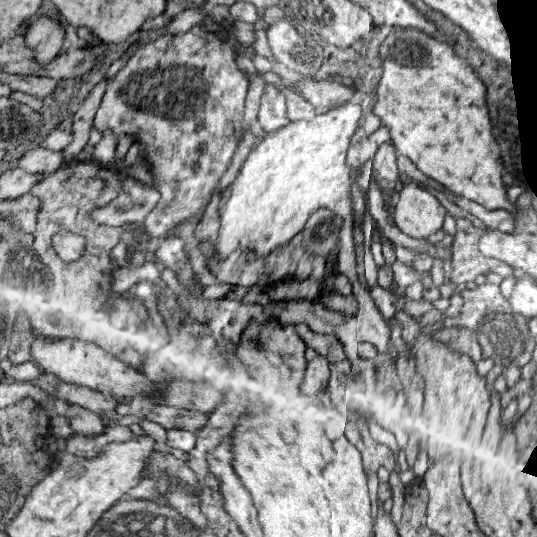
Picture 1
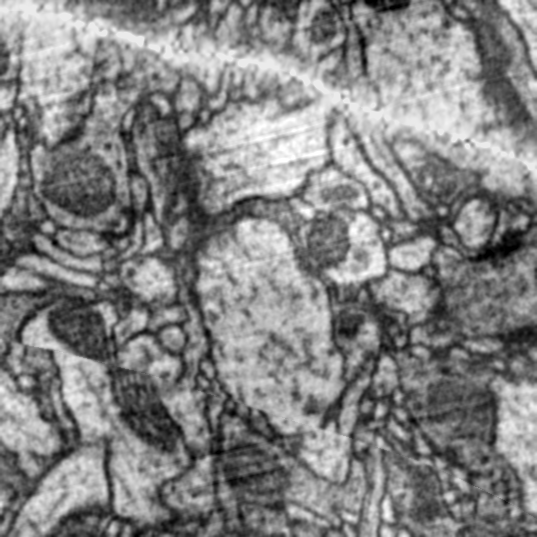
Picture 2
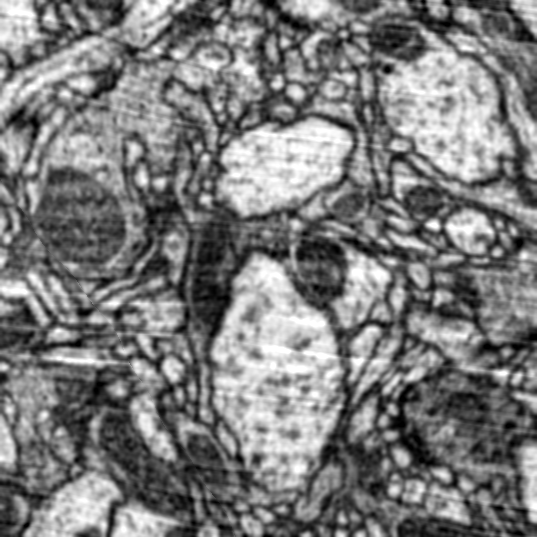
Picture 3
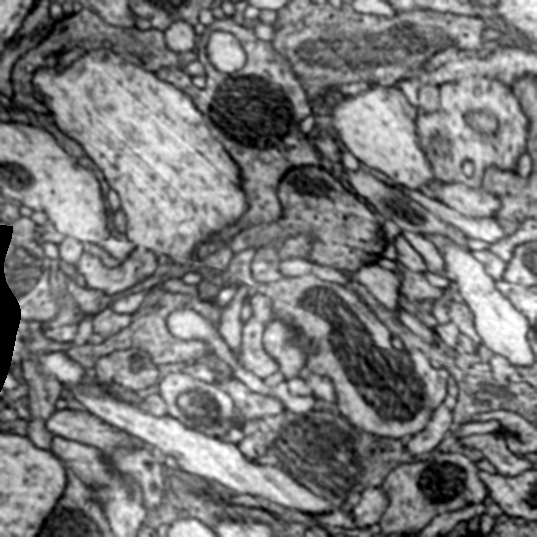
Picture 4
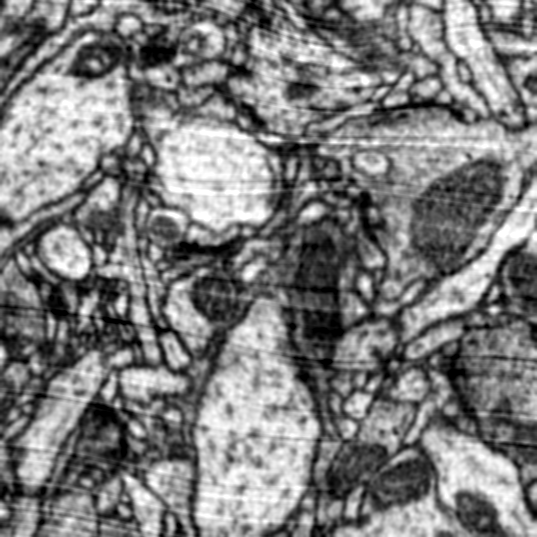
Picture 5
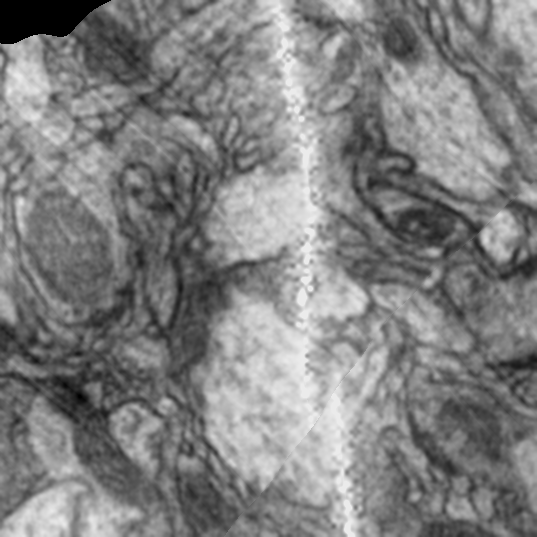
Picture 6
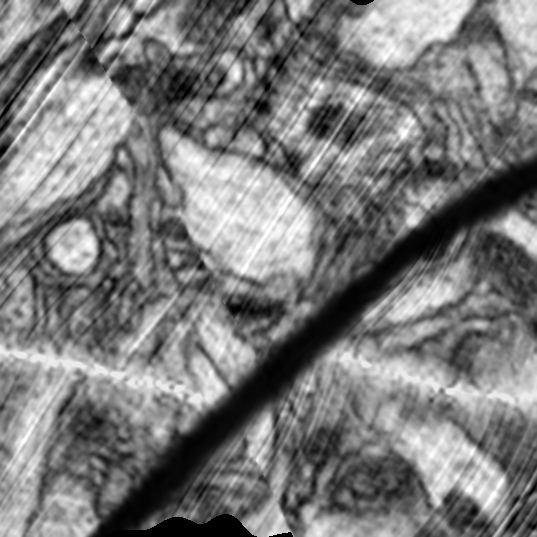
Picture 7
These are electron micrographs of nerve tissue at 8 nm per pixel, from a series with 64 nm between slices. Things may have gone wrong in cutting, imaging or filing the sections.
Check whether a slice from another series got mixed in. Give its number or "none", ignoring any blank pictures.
4

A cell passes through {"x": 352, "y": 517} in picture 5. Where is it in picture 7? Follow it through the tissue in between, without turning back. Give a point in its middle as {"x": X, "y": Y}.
{"x": 323, "y": 477}

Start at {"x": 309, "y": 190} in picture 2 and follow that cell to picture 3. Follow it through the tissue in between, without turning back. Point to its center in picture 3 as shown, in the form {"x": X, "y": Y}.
{"x": 348, "y": 204}

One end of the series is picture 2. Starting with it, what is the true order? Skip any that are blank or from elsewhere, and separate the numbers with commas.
2, 6, 3, 5, 7, 1

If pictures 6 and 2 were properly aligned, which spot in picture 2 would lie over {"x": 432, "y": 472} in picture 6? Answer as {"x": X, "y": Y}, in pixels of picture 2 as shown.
{"x": 431, "y": 457}

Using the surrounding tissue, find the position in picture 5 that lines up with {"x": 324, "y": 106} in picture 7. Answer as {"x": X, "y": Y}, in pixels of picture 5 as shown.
{"x": 299, "y": 73}

